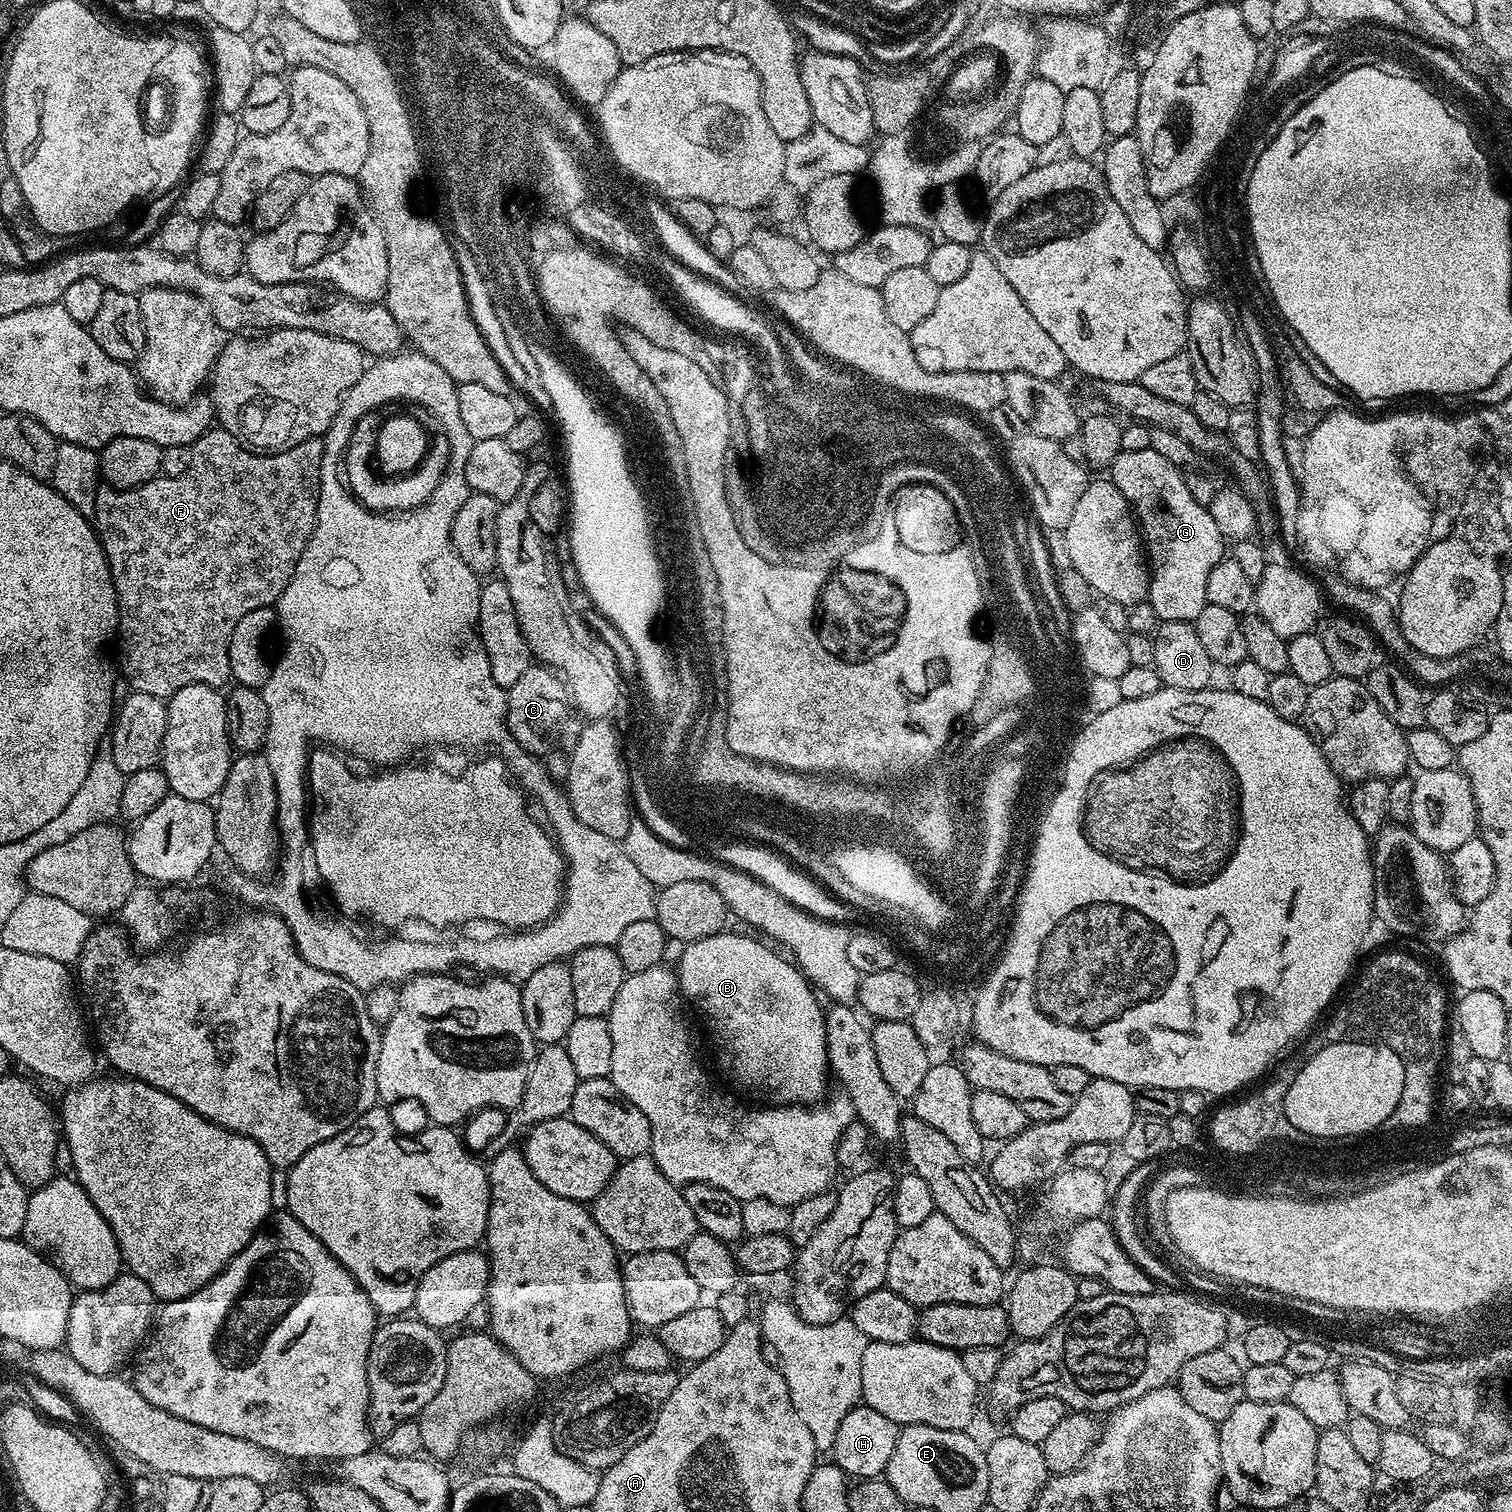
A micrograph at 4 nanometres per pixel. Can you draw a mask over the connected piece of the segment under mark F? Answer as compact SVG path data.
M213 426L194 441L189 452L192 453L188 456L188 469L181 476L161 474L142 486L122 489L100 486L96 489L94 527L96 535L100 538L100 545L104 547L108 569L114 582L119 612L118 624L122 632L124 628L124 676L128 679L127 687L133 692L154 694L163 701L167 701L175 692L182 690L182 686L205 684L211 688L223 689L224 683L232 680L228 643L230 634L234 634L234 626L238 626L238 618L246 618L250 610L275 605L286 590L308 541L312 539L320 497L320 467L324 457L324 442L321 437L315 436L289 448L257 454L239 444L225 428Z

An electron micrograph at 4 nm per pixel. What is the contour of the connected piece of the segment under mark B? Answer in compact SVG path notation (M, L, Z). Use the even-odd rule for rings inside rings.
M721 930L714 936L683 945L680 965L674 968L681 993L687 999L689 996L697 1000L704 1007L705 1014L716 1019L716 1032L724 1039L724 1048L728 1051L721 1054L720 1060L742 1087L753 1088L780 1106L823 1101L830 1081L828 1042L824 1025L825 1009L820 1008L816 1001L817 993L813 985L791 959L783 960L779 956L781 953L763 939L755 935L735 936L728 931Z

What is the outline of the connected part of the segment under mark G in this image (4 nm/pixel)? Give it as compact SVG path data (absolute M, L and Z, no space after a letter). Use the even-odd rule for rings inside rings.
M1152 447L1120 452L1110 469L1111 481L1125 495L1138 521L1142 544L1150 561L1146 600L1152 606L1152 615L1161 621L1195 622L1208 603L1206 578L1210 578L1210 570L1214 570L1214 566L1226 556L1224 535L1218 530L1214 518L1210 518L1207 507L1186 490L1184 477L1181 469L1162 458L1162 454Z

